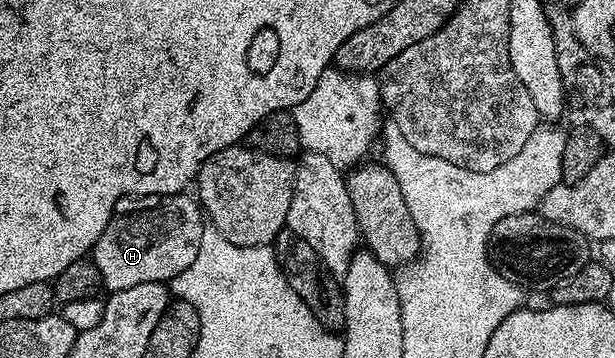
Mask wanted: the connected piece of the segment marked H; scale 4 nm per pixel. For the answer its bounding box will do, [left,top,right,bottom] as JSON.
[90,193,206,292]

